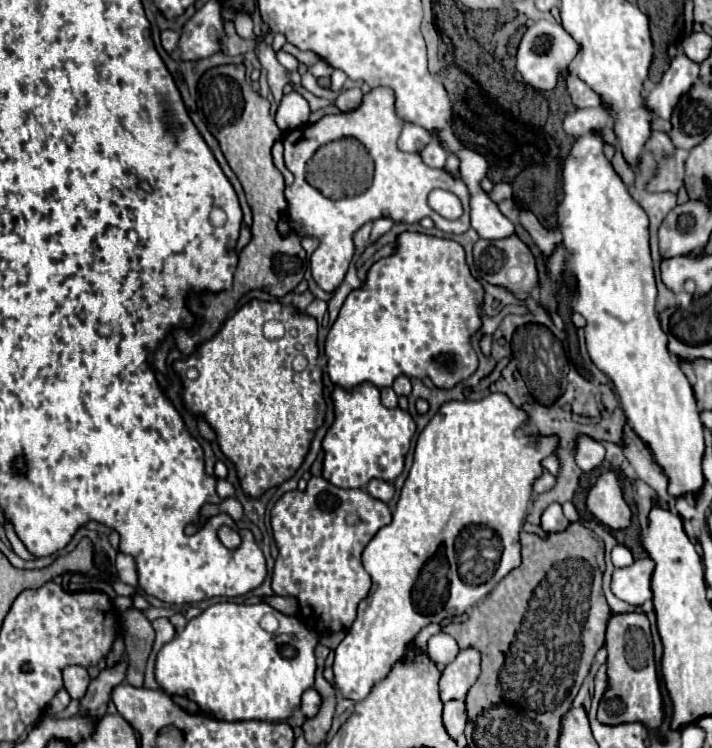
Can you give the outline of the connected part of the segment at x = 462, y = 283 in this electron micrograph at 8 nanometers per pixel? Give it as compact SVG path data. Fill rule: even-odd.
M409 231L399 235L397 245L397 253L377 261L369 269L365 285L347 297L335 325L327 335L327 373L331 381L343 389L353 389L365 381L383 389L391 387L399 375L417 379L429 377L437 387L451 389L477 369L479 361L471 347L471 335L481 327L479 305L483 301L483 287L471 277L463 247L449 239ZM441 355L451 357L455 367L445 367L445 363L439 359Z

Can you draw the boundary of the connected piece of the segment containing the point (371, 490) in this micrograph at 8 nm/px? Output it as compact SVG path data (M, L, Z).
M373 479L373 481L369 481L369 485L367 485L367 493L369 493L371 497L375 497L375 499L379 499L379 501L387 503L387 501L393 497L395 489L393 489L393 485L391 485L391 483L387 483L387 481Z

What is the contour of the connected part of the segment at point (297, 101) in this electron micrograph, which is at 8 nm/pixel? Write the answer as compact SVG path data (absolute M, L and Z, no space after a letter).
M291 91L287 95L283 95L275 121L279 125L281 131L291 131L291 129L301 129L307 125L309 119L309 103L305 101L305 97L297 91Z

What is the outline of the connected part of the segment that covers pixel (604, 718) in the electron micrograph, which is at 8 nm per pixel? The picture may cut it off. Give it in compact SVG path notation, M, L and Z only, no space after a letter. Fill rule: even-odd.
M627 613L611 617L607 625L605 639L609 657L607 657L607 689L599 703L597 719L603 725L621 725L621 723L643 723L649 731L657 731L663 721L663 695L659 689L655 657L653 657L653 639L649 629L649 619L645 613Z

